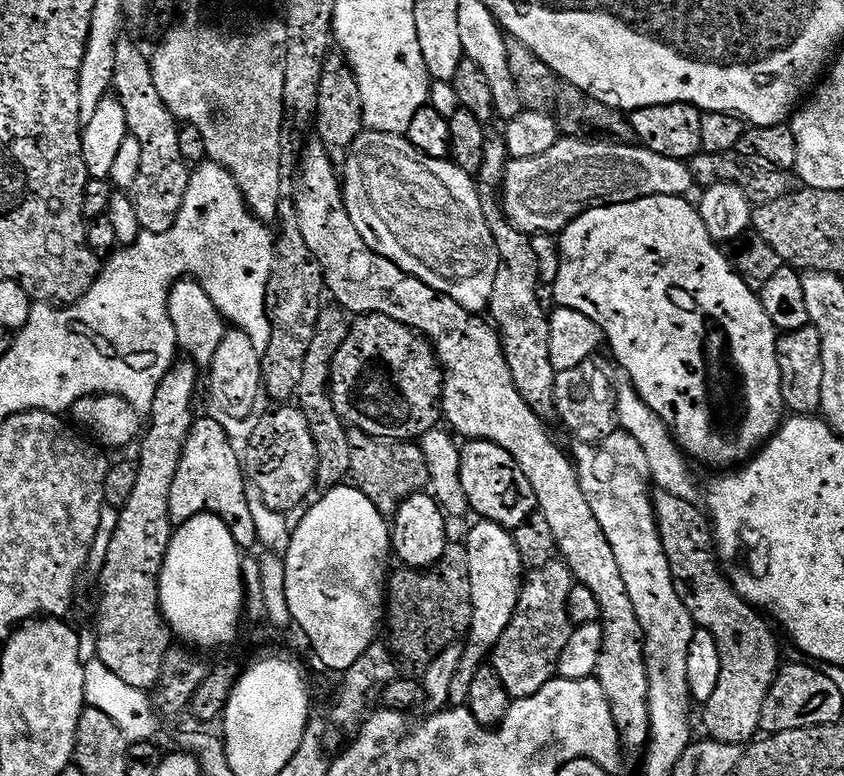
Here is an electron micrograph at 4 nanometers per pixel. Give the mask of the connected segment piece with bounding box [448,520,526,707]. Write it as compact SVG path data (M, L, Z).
M489 520L477 521L464 542L470 557L472 614L471 626L463 641L462 659L450 685L448 703L451 707L467 705L475 675L485 665L514 616L526 572L521 562L521 554L518 553L515 535L498 523Z

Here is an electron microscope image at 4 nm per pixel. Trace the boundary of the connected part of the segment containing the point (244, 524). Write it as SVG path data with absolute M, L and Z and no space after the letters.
M193 419L192 429L188 432L186 446L182 450L182 462L178 462L178 474L174 478L174 486L170 486L170 518L173 525L179 526L195 516L216 516L228 527L234 542L242 550L252 550L258 541L254 530L254 514L250 514L250 502L246 498L246 473L241 453L236 452L233 437L228 435L227 427L216 420Z

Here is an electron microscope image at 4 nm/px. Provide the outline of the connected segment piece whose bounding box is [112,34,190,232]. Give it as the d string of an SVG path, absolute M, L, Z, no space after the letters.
M121 35L115 51L115 65L112 88L125 110L128 131L138 138L142 145L142 167L138 169L138 178L134 178L134 186L130 190L130 199L134 206L134 214L138 214L141 229L146 232L165 232L178 218L182 210L182 202L186 198L190 165L182 158L182 150L178 146L180 124L174 114L162 102L158 94L158 86L154 86L152 61L128 37Z

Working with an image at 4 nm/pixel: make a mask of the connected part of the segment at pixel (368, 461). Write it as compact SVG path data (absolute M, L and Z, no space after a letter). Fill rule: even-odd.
M352 428L349 431L350 450L352 451L351 483L385 518L395 517L400 504L416 492L423 492L429 487L428 467L419 443L406 440L383 440Z

